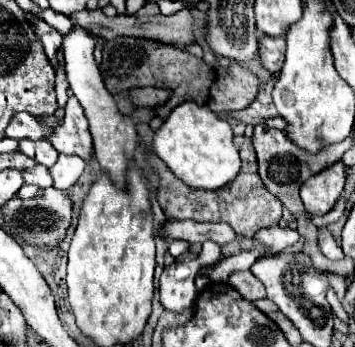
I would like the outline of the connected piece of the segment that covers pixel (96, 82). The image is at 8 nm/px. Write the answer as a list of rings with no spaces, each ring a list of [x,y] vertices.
[[[73,22],[73,30],[67,36],[63,36],[61,48],[63,48],[63,56],[65,56],[65,70],[67,70],[69,88],[73,90],[77,100],[81,102],[81,106],[85,110],[85,118],[89,120],[89,130],[93,136],[97,160],[109,172],[109,176],[115,184],[123,184],[123,174],[125,174],[127,162],[129,162],[127,158],[131,158],[131,154],[135,152],[135,144],[137,144],[135,126],[129,118],[119,114],[113,96],[107,92],[107,88],[103,84],[99,68],[93,60],[93,50],[95,50],[93,36],[87,30],[79,28],[79,24]]]

